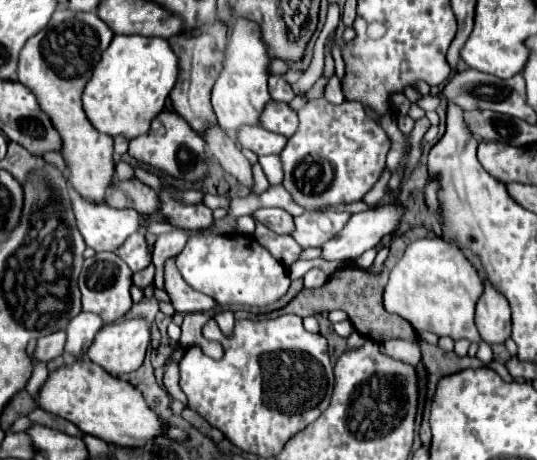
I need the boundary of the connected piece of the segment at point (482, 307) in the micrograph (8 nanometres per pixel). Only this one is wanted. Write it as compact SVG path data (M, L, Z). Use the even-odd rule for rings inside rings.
M457 246L465 258L469 258L469 262L477 268L481 280L483 280L483 294L477 302L477 312L475 312L475 324L479 328L479 334L485 342L489 344L497 344L497 342L505 342L511 336L511 310L509 310L509 302L505 300L505 296L501 296L501 292L497 292L495 284L491 284L485 276L485 270L481 268L481 260L477 260L477 254L469 252L469 248L465 246Z

